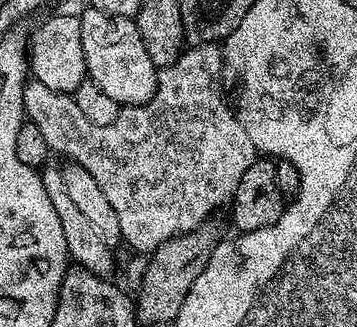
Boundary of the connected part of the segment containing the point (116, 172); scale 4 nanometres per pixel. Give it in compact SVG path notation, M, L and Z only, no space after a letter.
M209 42L183 49L173 64L157 71L157 76L155 94L139 106L123 105L116 120L107 126L97 126L85 118L71 95L52 92L33 80L27 81L24 88L25 117L44 136L51 152L67 154L73 165L84 168L96 180L120 219L121 241L141 256L149 256L168 240L209 223L210 213L222 205L223 209L233 199L240 176L256 161L252 140L248 140L244 124L236 120L224 97L221 45Z

